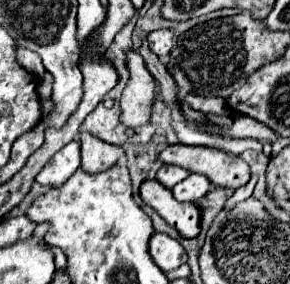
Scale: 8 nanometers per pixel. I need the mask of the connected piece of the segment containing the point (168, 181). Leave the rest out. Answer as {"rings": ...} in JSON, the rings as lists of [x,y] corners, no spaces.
{"rings":[[[162,165],[162,169],[156,173],[156,179],[158,179],[164,187],[172,189],[172,187],[174,187],[176,183],[180,183],[188,173],[190,173],[190,171],[188,171],[188,169],[184,169],[184,167],[176,167],[176,165]]]}

